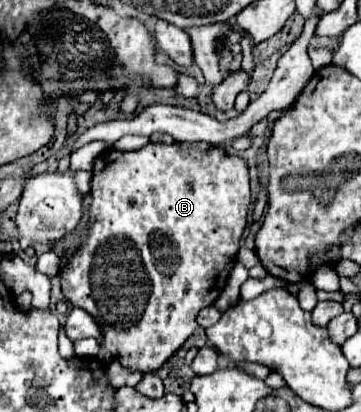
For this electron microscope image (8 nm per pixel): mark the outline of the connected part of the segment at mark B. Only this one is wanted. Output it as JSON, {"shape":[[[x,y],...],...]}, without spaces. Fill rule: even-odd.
{"shape":[[[149,143],[143,149],[131,151],[131,153],[107,149],[93,163],[91,197],[93,197],[93,203],[89,207],[91,229],[89,229],[85,241],[81,243],[81,247],[69,257],[69,261],[59,271],[63,295],[73,307],[79,307],[79,309],[91,313],[91,317],[95,317],[95,321],[99,323],[99,329],[101,329],[101,347],[107,349],[113,355],[113,359],[121,363],[123,369],[139,371],[141,375],[155,373],[171,359],[171,355],[187,341],[187,337],[199,329],[199,325],[195,321],[197,313],[203,307],[213,305],[217,301],[219,293],[223,291],[223,287],[227,283],[229,271],[235,265],[239,237],[247,225],[247,213],[249,213],[249,203],[251,203],[247,163],[235,155],[227,155],[223,151],[223,147],[203,145],[203,143],[171,143],[171,145]]]}

